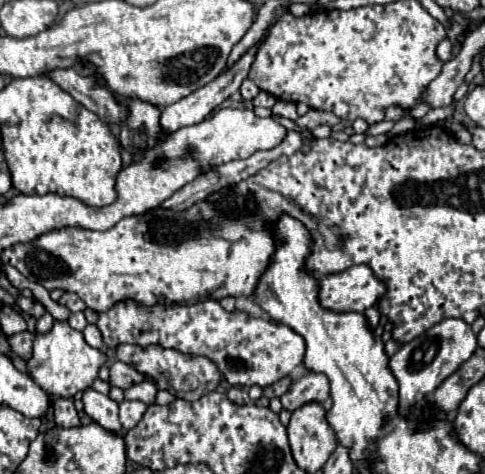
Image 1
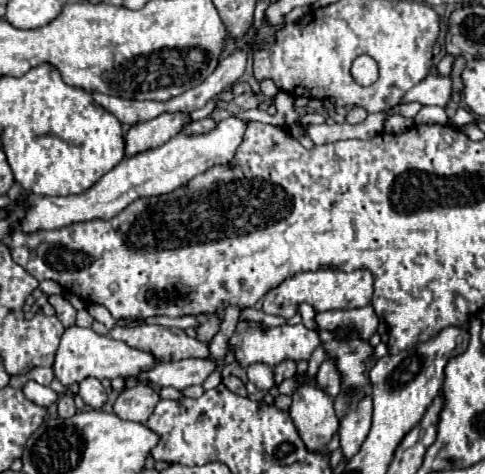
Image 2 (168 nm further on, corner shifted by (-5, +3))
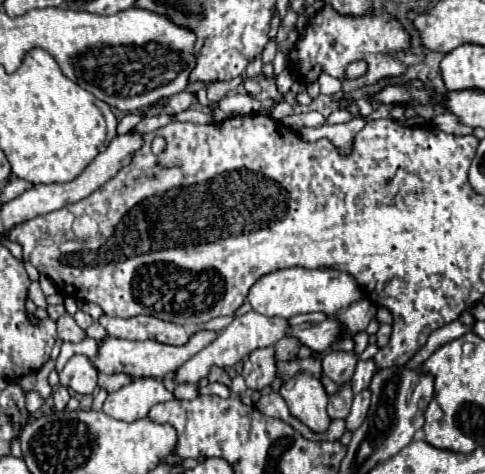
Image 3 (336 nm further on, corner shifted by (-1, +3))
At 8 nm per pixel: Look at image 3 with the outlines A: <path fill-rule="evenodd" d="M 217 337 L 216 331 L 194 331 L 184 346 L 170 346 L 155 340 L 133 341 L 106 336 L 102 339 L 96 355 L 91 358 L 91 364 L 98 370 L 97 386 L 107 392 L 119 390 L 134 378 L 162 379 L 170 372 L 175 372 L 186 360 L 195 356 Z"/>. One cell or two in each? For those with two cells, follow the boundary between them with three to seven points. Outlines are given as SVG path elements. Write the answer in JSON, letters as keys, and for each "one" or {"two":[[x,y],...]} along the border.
{"A":{"two":[[99,374],[125,373],[132,379]]}}

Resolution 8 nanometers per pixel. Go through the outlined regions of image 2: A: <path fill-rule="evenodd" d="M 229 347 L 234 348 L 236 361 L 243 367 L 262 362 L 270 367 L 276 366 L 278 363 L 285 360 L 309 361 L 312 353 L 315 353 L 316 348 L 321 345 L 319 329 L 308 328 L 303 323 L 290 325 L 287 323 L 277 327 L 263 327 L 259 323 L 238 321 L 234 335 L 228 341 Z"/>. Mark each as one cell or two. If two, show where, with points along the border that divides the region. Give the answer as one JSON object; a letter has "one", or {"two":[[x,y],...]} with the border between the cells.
{"A":"one"}

